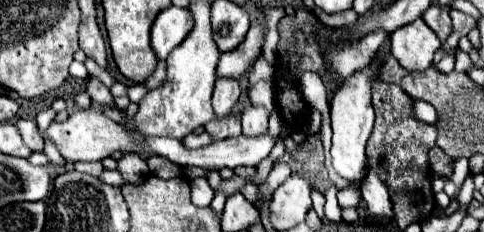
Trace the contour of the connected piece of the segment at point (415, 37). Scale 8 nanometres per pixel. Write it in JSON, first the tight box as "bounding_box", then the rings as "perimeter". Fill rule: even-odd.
{"bounding_box":[389,18,441,70],"perimeter":[[[421,18],[397,28],[389,40],[391,54],[409,70],[429,68],[433,64],[433,54],[441,48],[441,40]]]}

